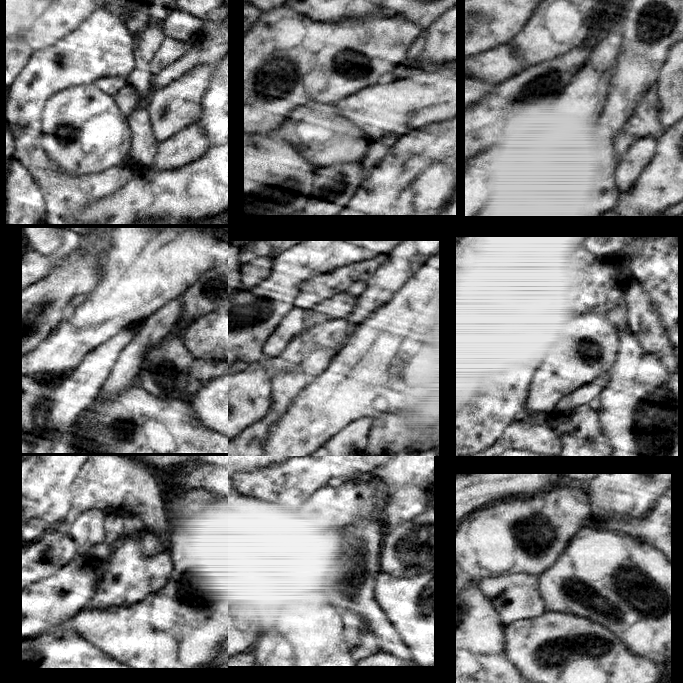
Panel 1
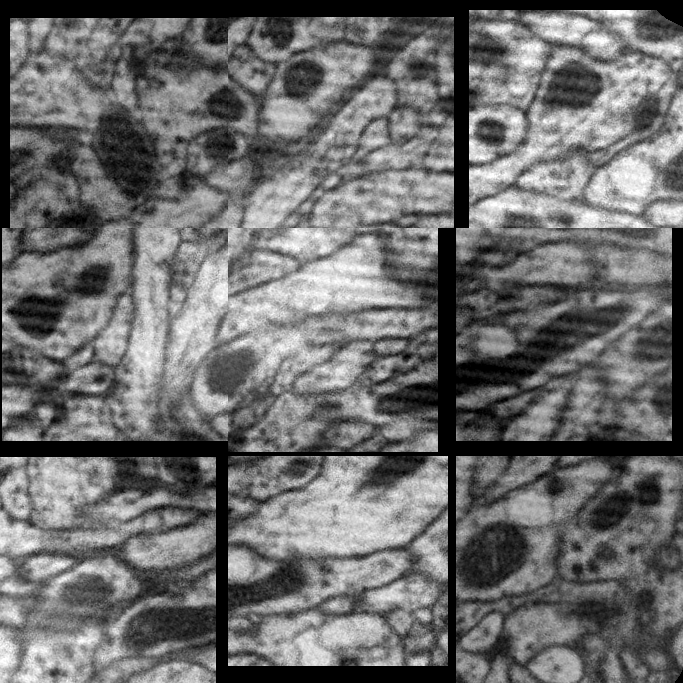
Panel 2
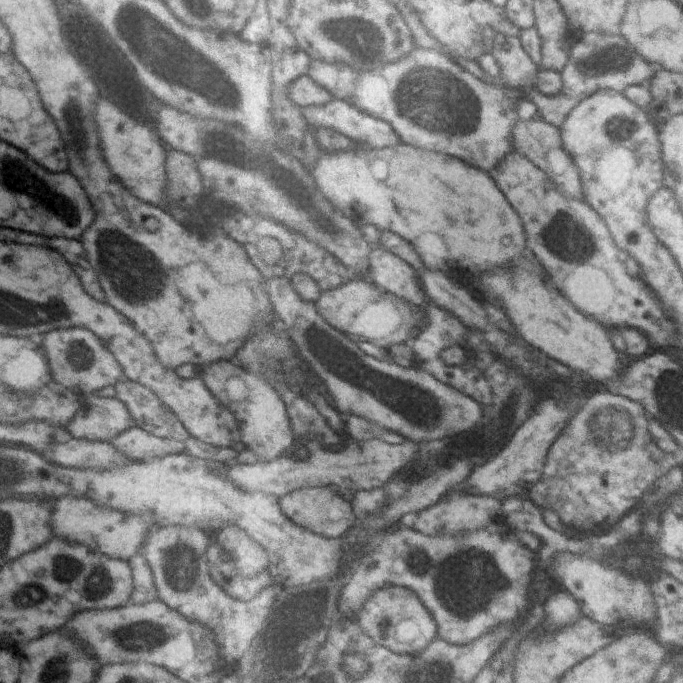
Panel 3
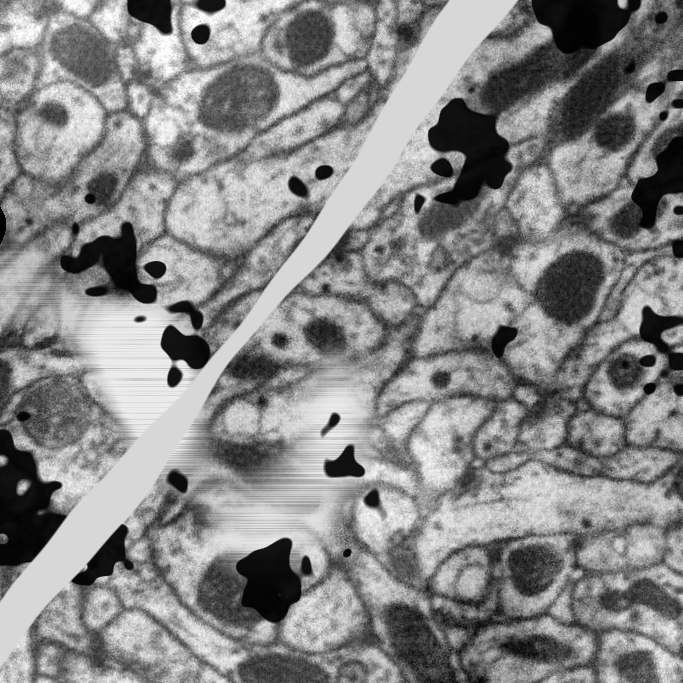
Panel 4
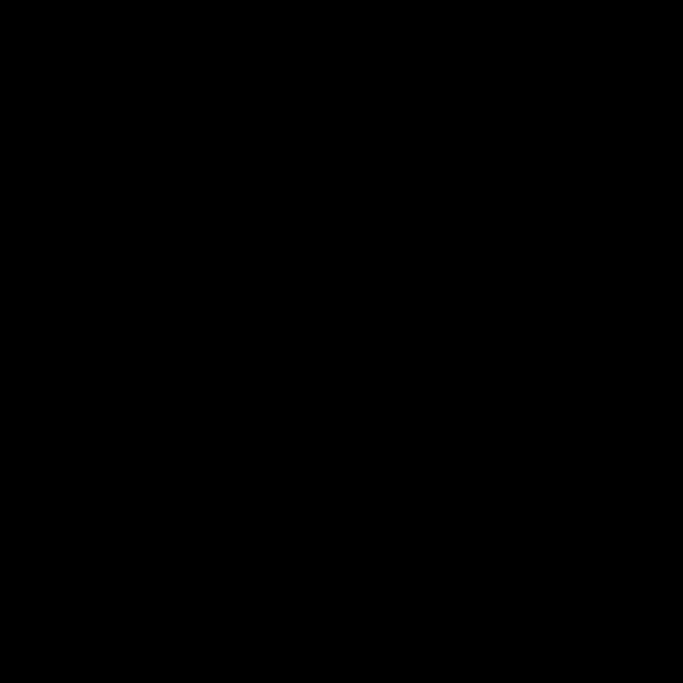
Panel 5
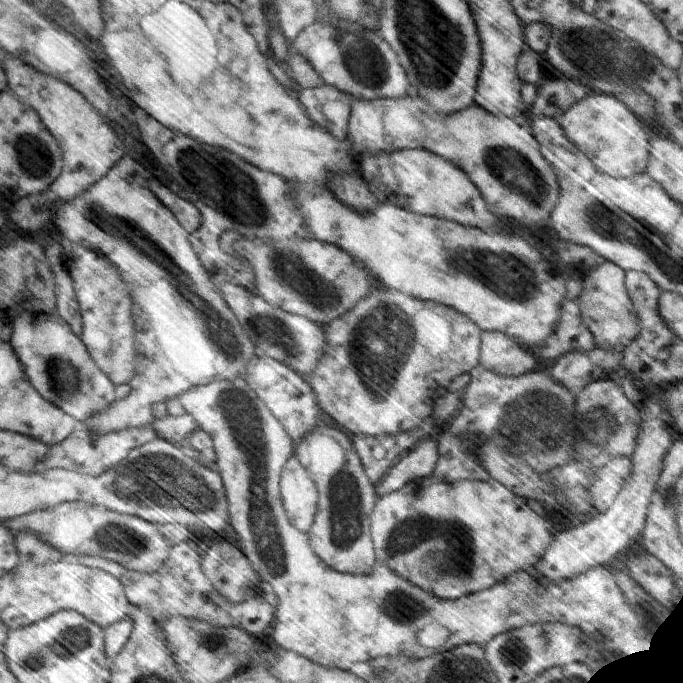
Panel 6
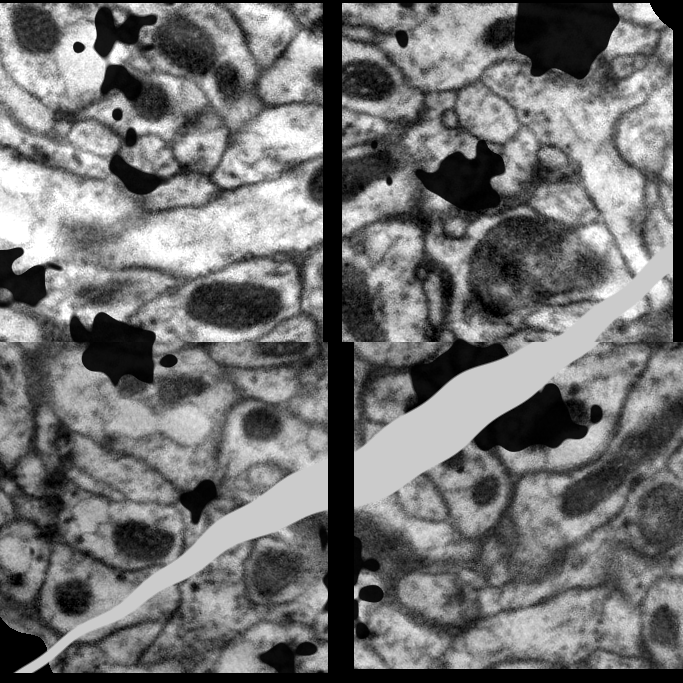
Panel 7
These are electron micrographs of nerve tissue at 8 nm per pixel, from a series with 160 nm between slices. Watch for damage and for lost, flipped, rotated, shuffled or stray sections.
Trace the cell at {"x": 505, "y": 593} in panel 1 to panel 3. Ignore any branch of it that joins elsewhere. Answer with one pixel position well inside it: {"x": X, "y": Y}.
{"x": 143, "y": 591}

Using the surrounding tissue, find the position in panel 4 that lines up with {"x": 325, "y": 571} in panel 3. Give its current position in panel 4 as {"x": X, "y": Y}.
{"x": 373, "y": 583}

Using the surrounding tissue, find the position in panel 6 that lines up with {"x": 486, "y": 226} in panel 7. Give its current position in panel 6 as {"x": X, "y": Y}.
{"x": 532, "y": 381}

